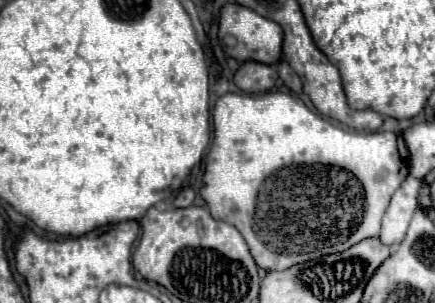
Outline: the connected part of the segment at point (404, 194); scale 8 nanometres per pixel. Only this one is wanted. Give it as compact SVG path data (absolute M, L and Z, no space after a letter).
M407 177L403 185L395 191L389 209L383 215L383 227L381 227L381 243L385 245L397 245L405 239L409 221L417 209L417 195L419 195L419 179Z

